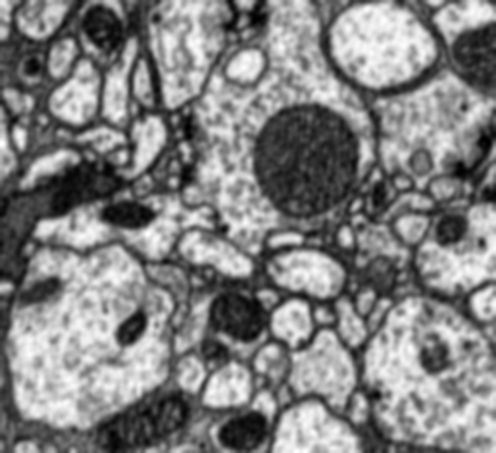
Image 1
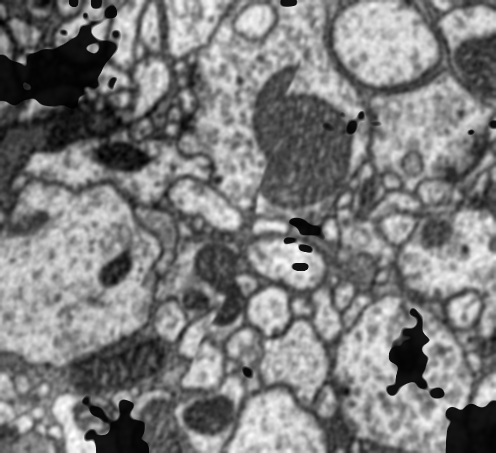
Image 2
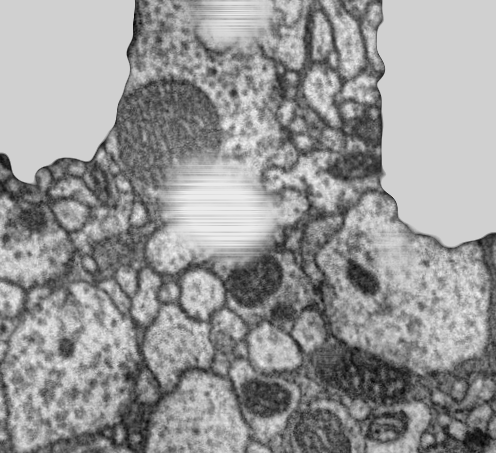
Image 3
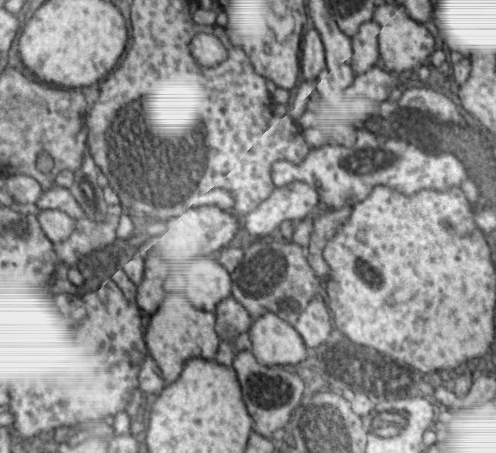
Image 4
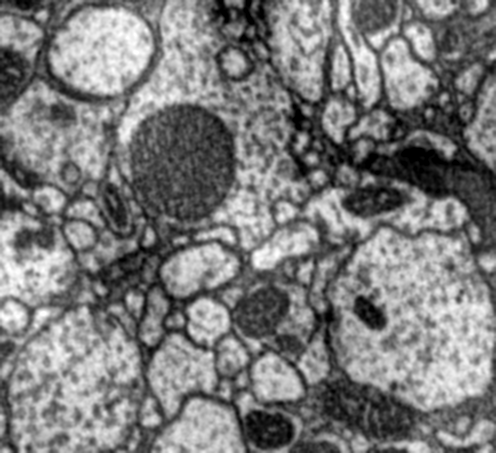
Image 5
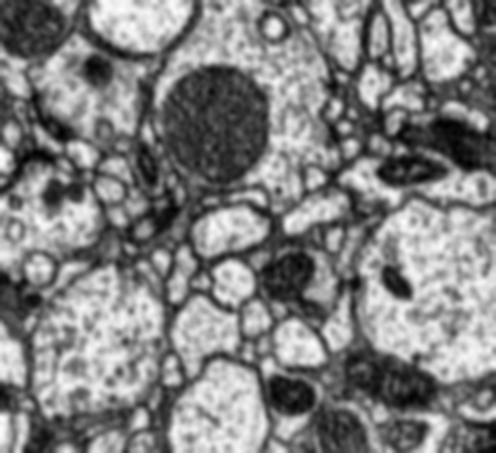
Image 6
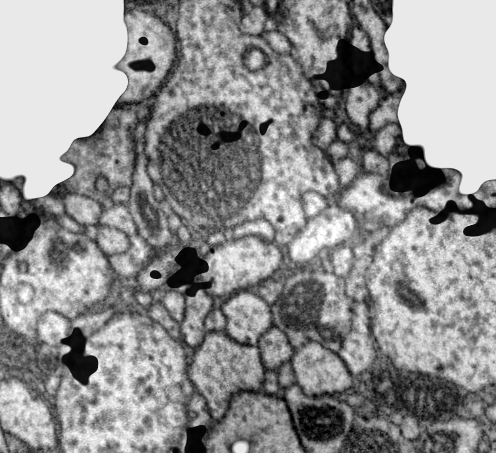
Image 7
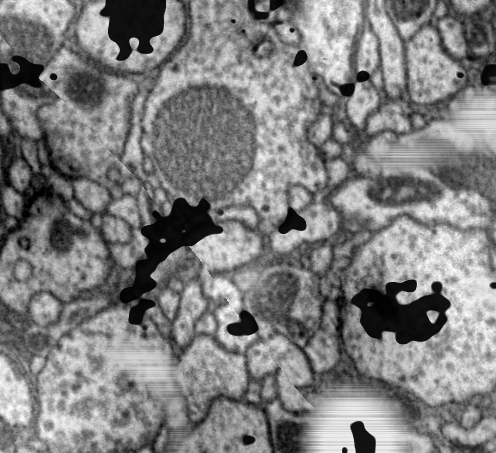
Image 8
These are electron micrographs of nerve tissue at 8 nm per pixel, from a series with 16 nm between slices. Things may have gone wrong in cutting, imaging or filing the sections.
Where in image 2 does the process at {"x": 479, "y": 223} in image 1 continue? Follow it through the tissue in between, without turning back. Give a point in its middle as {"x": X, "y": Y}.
{"x": 448, "y": 254}

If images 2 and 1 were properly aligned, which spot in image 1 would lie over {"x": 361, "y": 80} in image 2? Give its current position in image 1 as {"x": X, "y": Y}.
{"x": 361, "y": 84}

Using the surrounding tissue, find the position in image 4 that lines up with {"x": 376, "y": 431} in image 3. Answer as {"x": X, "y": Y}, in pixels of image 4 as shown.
{"x": 378, "y": 427}

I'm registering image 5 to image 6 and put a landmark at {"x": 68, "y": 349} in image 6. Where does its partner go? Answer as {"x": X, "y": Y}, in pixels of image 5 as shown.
{"x": 45, "y": 394}

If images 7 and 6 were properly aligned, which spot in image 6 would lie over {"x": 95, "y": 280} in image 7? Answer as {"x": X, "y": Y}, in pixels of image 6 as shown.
{"x": 86, "y": 225}

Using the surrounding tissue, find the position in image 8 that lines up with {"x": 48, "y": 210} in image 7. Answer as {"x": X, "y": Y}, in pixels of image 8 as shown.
{"x": 56, "y": 191}

